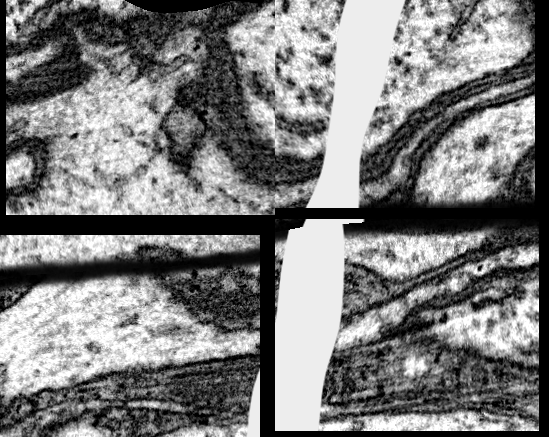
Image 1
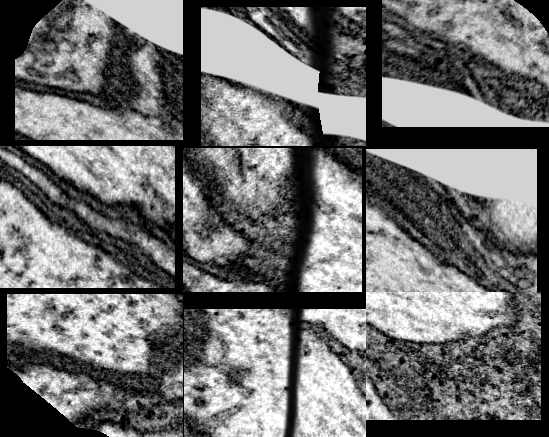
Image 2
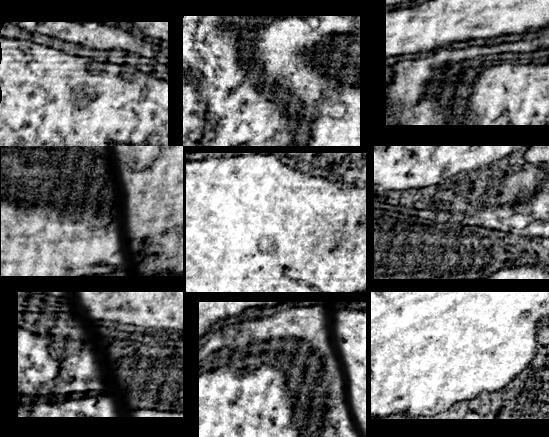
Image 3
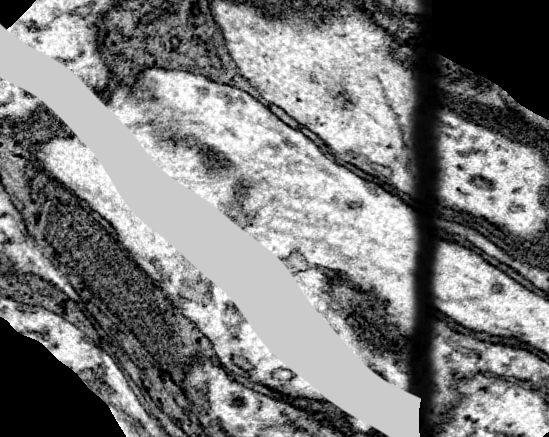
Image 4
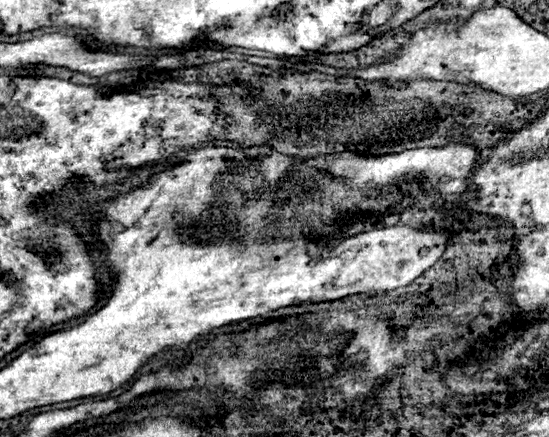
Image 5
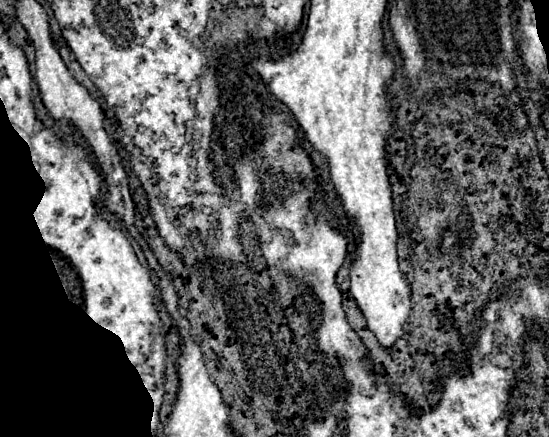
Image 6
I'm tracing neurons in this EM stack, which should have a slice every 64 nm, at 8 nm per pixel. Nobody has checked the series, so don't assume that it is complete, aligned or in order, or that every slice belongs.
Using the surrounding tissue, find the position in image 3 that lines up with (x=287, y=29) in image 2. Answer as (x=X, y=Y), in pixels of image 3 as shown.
(x=33, y=397)

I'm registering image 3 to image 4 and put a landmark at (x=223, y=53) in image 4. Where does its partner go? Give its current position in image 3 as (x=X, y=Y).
(x=290, y=165)

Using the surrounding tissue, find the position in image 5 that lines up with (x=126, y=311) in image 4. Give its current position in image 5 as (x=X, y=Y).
(x=316, y=103)

